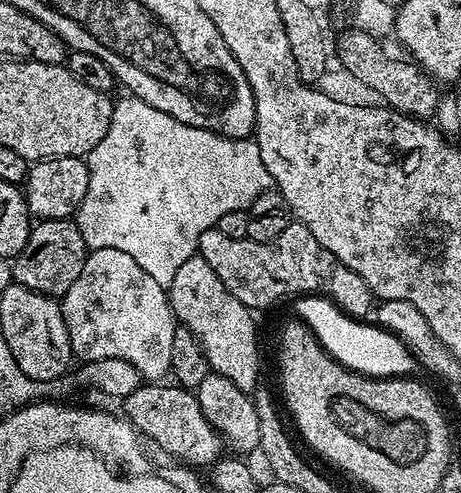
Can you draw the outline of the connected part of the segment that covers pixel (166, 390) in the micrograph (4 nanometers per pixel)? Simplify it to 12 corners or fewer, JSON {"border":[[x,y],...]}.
{"border":[[142,383],[124,415],[185,466],[211,466],[221,436],[190,389]]}

